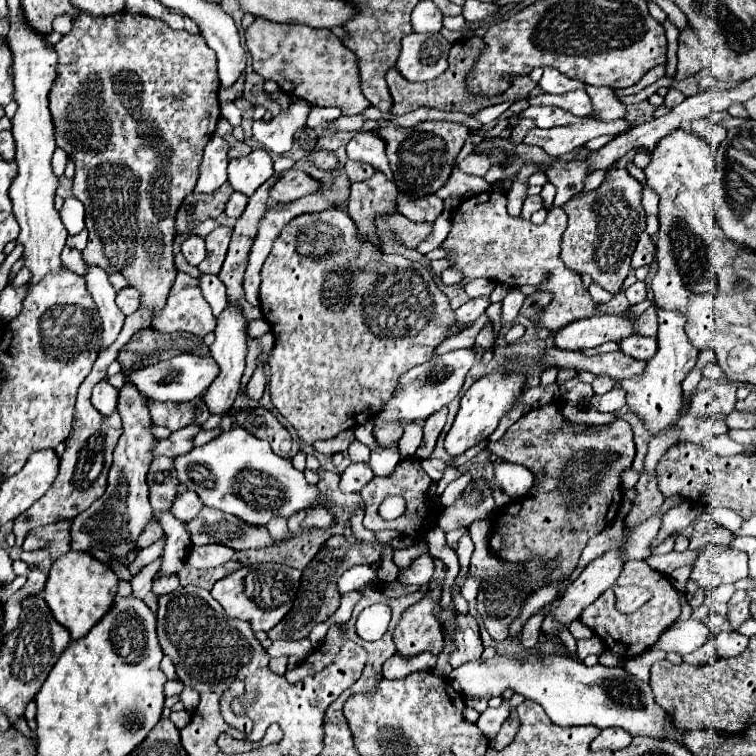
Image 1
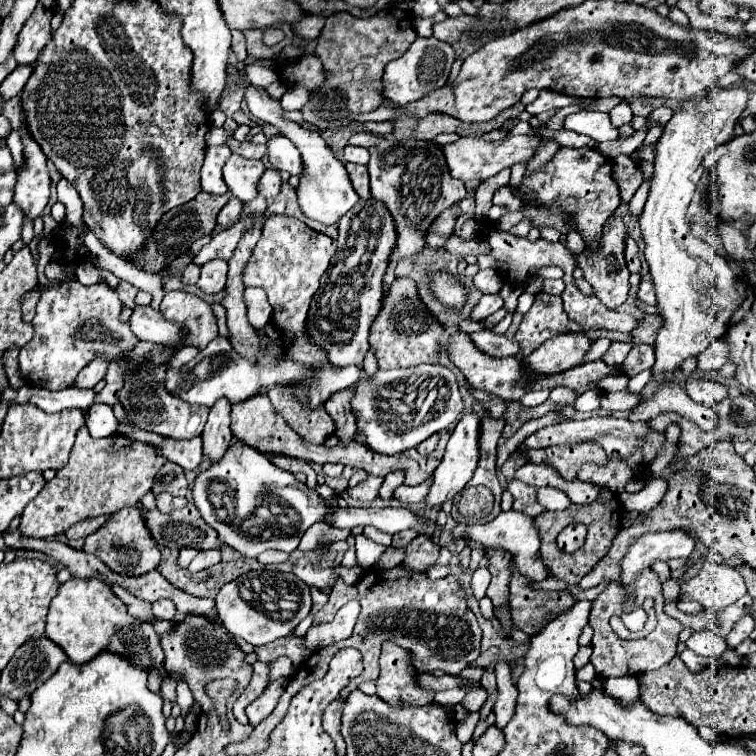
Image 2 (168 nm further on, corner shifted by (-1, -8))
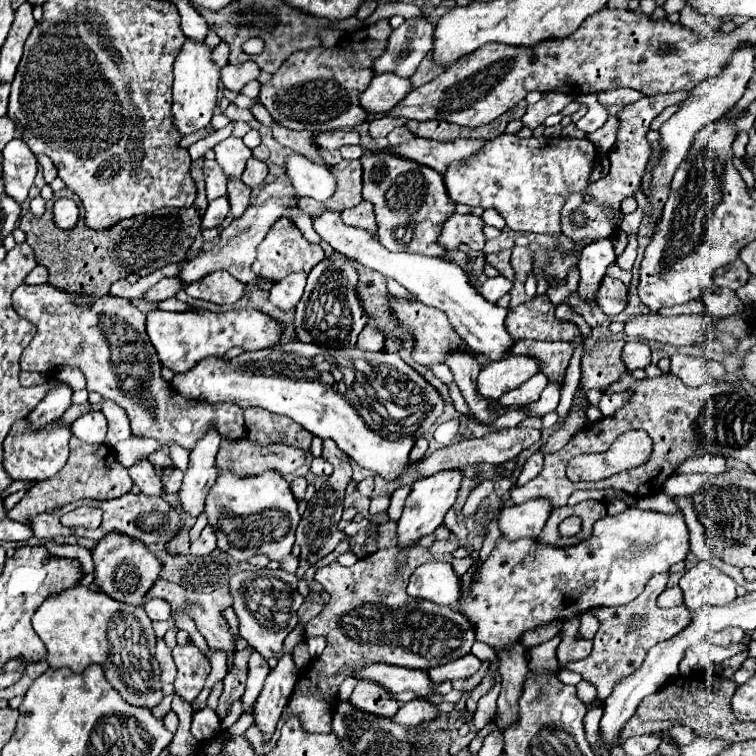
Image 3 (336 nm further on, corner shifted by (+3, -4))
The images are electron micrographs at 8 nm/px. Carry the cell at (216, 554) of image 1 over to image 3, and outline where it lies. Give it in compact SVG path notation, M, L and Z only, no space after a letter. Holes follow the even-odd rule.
M206 525L202 529L200 537L194 543L190 543L190 549L192 549L192 555L208 555L216 549L216 535L212 525Z

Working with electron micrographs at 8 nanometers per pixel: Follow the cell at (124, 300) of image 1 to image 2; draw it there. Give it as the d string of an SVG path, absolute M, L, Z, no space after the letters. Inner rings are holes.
M146 305L134 307L130 315L130 329L142 341L162 343L172 347L180 347L184 337L178 325L172 325L162 317L160 311L154 311L152 307L146 307Z

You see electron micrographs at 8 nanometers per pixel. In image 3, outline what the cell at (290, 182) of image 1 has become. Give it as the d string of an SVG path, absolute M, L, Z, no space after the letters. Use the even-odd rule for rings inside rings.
M252 157L252 159L246 163L246 169L244 169L244 173L242 173L240 179L242 179L248 187L258 187L258 185L264 183L266 175L268 175L268 165Z

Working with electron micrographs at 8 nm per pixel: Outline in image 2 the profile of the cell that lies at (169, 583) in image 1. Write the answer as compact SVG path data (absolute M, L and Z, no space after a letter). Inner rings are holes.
M158 599L156 603L152 603L152 613L154 613L158 619L170 621L170 619L176 615L176 607L174 607L172 601L168 601L168 599Z

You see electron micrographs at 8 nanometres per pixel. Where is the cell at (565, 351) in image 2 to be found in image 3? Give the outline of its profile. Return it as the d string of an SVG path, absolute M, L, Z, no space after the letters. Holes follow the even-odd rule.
M508 355L504 361L484 365L476 379L476 389L484 399L498 399L500 395L520 387L536 373L540 373L540 369L530 357Z

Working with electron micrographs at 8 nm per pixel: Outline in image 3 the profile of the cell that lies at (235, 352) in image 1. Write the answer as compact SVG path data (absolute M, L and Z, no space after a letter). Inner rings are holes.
M210 429L190 453L190 465L184 473L178 499L190 517L198 517L204 511L204 501L210 487L216 483L218 473L214 469L214 459L220 447L220 435L216 429Z

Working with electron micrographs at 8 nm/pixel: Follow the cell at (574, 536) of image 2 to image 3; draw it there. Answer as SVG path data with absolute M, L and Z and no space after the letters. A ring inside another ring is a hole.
M568 517L562 521L560 525L560 533L564 533L564 537L570 537L570 535L576 535L580 531L580 525L582 521L578 517Z

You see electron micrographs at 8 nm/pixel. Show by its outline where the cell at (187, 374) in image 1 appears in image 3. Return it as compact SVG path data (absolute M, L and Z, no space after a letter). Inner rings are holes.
M300 341L252 353L244 351L232 361L210 357L208 361L200 361L196 369L190 369L184 375L174 375L172 389L176 389L176 393L186 399L208 403L232 401L242 409L262 407L272 413L286 415L316 437L336 441L340 451L344 451L360 467L372 471L374 475L380 475L384 481L394 481L406 471L408 453L418 439L418 429L430 427L444 411L444 401L438 391L430 383L426 383L426 379L422 379L412 367L408 367L396 353L368 353L358 347L330 349L320 345L306 345Z

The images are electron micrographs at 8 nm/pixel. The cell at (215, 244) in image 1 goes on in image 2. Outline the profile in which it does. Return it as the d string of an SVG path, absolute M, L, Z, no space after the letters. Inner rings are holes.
M212 259L208 261L204 267L202 267L202 275L198 279L198 287L204 291L204 293L220 293L224 289L224 283L226 283L226 271L228 271L228 261L224 259Z

